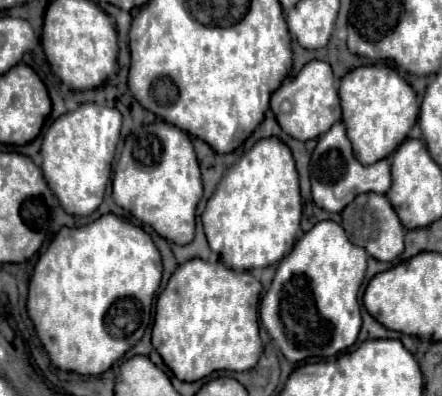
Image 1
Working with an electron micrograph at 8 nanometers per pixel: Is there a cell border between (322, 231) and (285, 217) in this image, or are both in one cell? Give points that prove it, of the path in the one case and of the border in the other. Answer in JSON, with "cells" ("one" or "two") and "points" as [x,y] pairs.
{"cells":"two","points":[[276,265],[281,263],[283,258],[291,253],[302,232]]}

